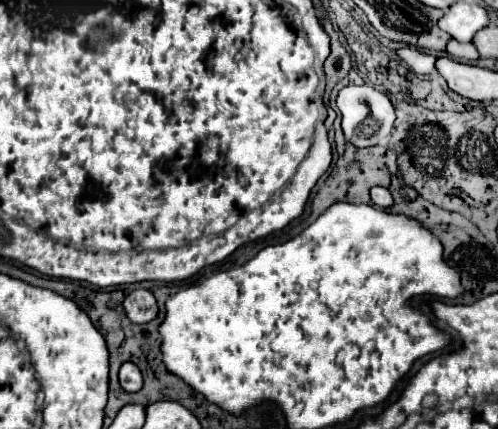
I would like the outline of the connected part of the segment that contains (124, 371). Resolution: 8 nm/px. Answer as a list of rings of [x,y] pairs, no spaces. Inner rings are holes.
[[[130,361],[122,363],[122,367],[120,367],[120,385],[128,393],[140,391],[140,387],[142,387],[142,373],[140,373],[140,369],[134,363],[130,363]]]

